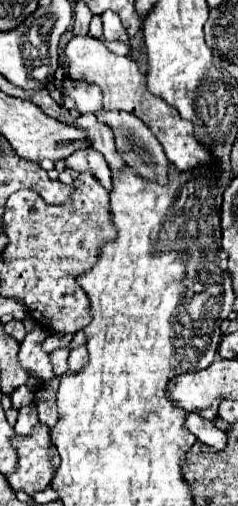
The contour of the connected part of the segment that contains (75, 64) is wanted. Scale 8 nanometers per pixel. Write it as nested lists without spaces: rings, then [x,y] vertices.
[[[73,36],[69,44],[65,46],[65,60],[67,60],[67,74],[73,80],[85,80],[89,84],[95,84],[103,92],[103,106],[105,110],[125,110],[141,118],[157,136],[161,142],[167,158],[171,164],[175,164],[177,170],[189,170],[199,164],[209,164],[211,156],[209,152],[197,144],[193,136],[193,124],[185,122],[179,112],[169,106],[163,98],[155,98],[147,92],[145,86],[145,74],[139,70],[137,62],[129,56],[117,56],[113,54],[101,38],[93,36]]]

